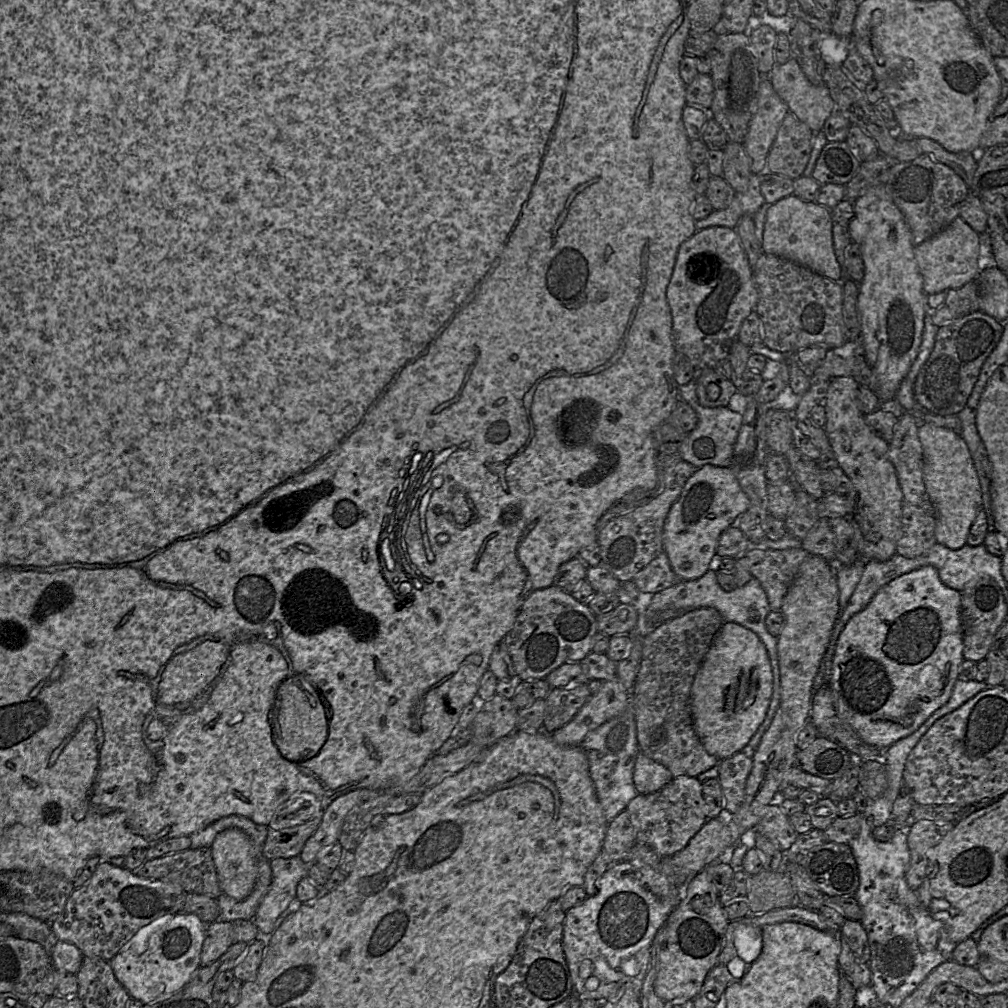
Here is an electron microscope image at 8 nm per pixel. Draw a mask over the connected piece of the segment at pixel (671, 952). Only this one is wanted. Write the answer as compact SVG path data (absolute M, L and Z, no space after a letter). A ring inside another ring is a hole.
M705 866L689 883L685 898L670 913L654 939L656 977L654 991L667 1004L694 999L724 948L730 922L712 882L712 866Z

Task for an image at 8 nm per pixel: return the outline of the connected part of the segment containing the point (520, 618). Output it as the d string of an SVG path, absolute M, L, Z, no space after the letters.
M552 585L529 595L521 605L503 641L513 662L516 675L522 681L541 680L562 664L582 661L591 652L592 638L597 631L597 617L588 605L578 602L570 593Z

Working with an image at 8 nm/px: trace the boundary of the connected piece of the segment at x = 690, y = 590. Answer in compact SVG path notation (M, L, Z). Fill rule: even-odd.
M709 569L703 576L696 580L680 580L676 585L653 594L652 597L649 598L649 605L645 613L638 611L638 631L642 637L648 631L651 631L654 628L650 625L652 614L657 614L659 611L676 609L678 611L686 612L703 607L711 607L718 610L725 622L735 622L753 631L763 642L768 652L773 675L771 701L763 722L758 727L755 734L751 737L747 745L741 750L743 754L752 759L763 734L769 728L780 704L780 672L777 654L777 637L771 635L765 625L766 616L770 612L771 608L769 606L765 590L763 589L760 581L752 577L751 580L744 586L736 587L732 591L727 592L724 591L719 585L716 570L713 569ZM750 609L756 609L760 613L759 620L756 623L750 621Z

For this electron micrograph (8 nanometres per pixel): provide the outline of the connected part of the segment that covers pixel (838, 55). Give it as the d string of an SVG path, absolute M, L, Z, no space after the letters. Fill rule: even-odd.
M813 30L813 39L821 52L826 67L841 67L847 58L850 49L854 46L851 36L840 37L835 34Z

